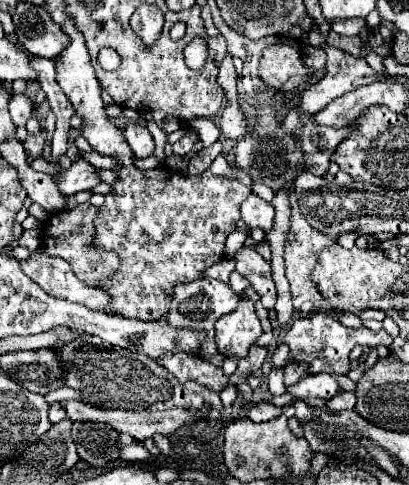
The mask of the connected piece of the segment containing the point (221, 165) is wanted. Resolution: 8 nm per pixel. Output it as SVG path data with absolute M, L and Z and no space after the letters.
M219 155L219 157L215 157L213 159L213 163L209 165L209 169L215 173L215 175L225 175L225 177L235 177L237 181L241 181L243 185L247 187L251 187L253 180L249 177L245 171L242 169L233 167L223 155Z

